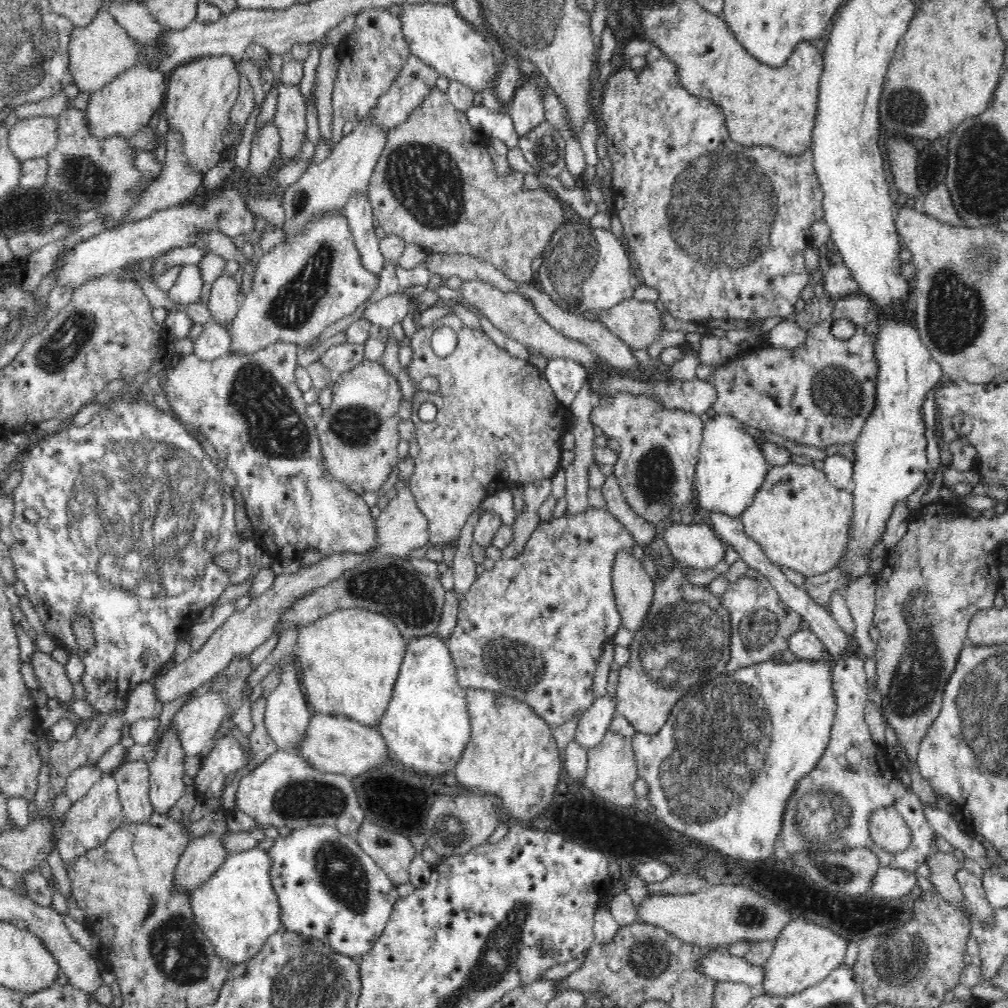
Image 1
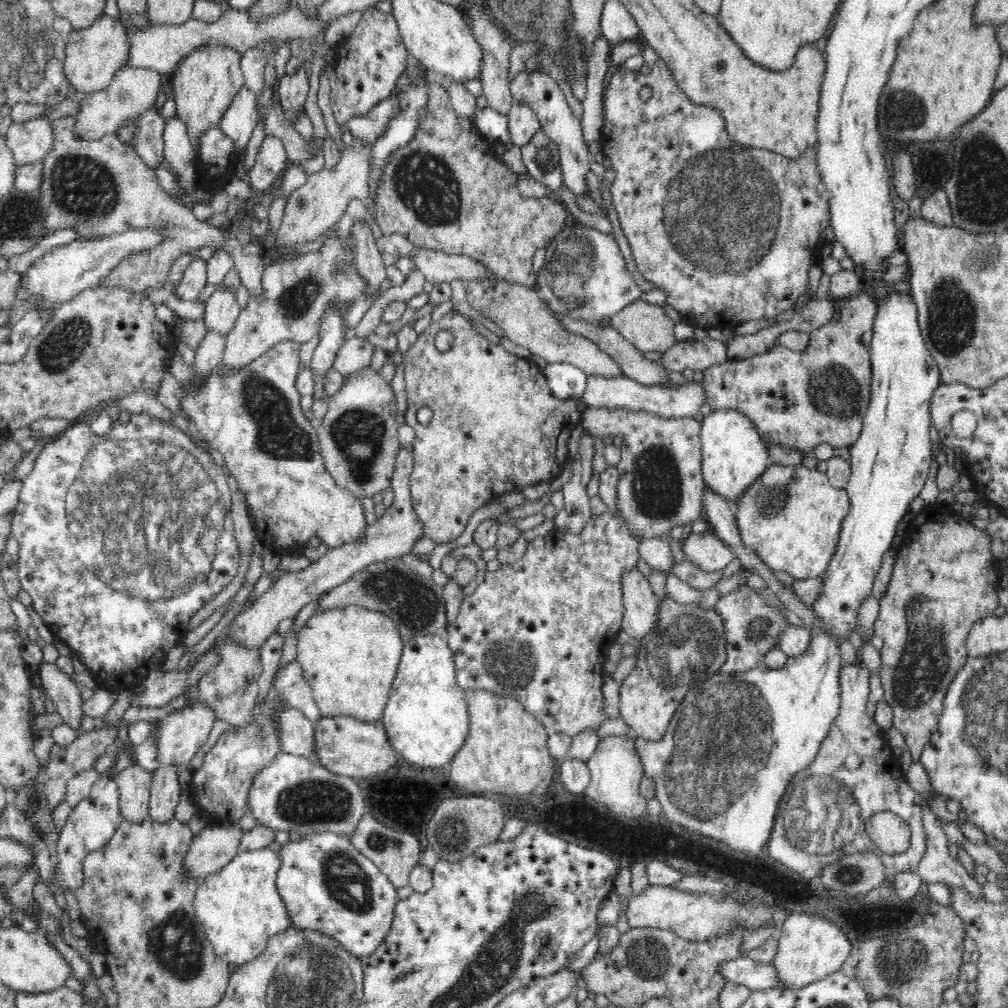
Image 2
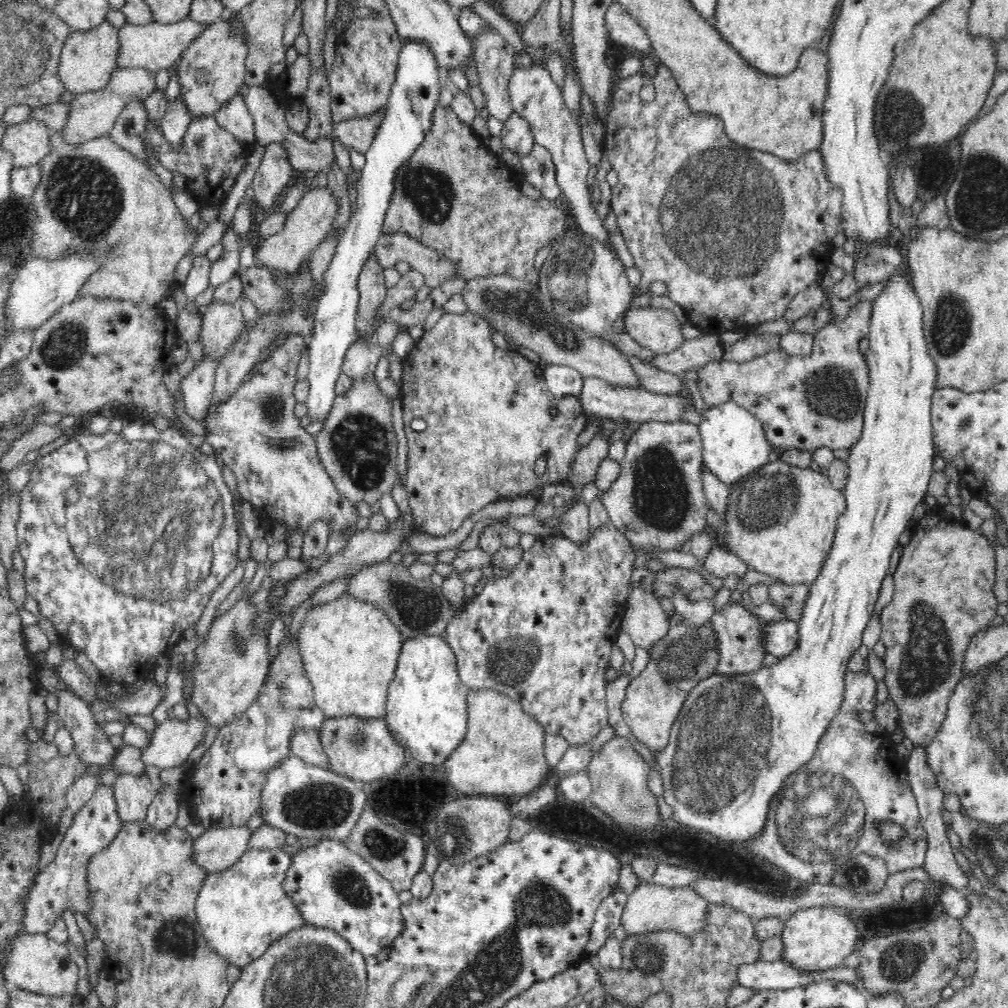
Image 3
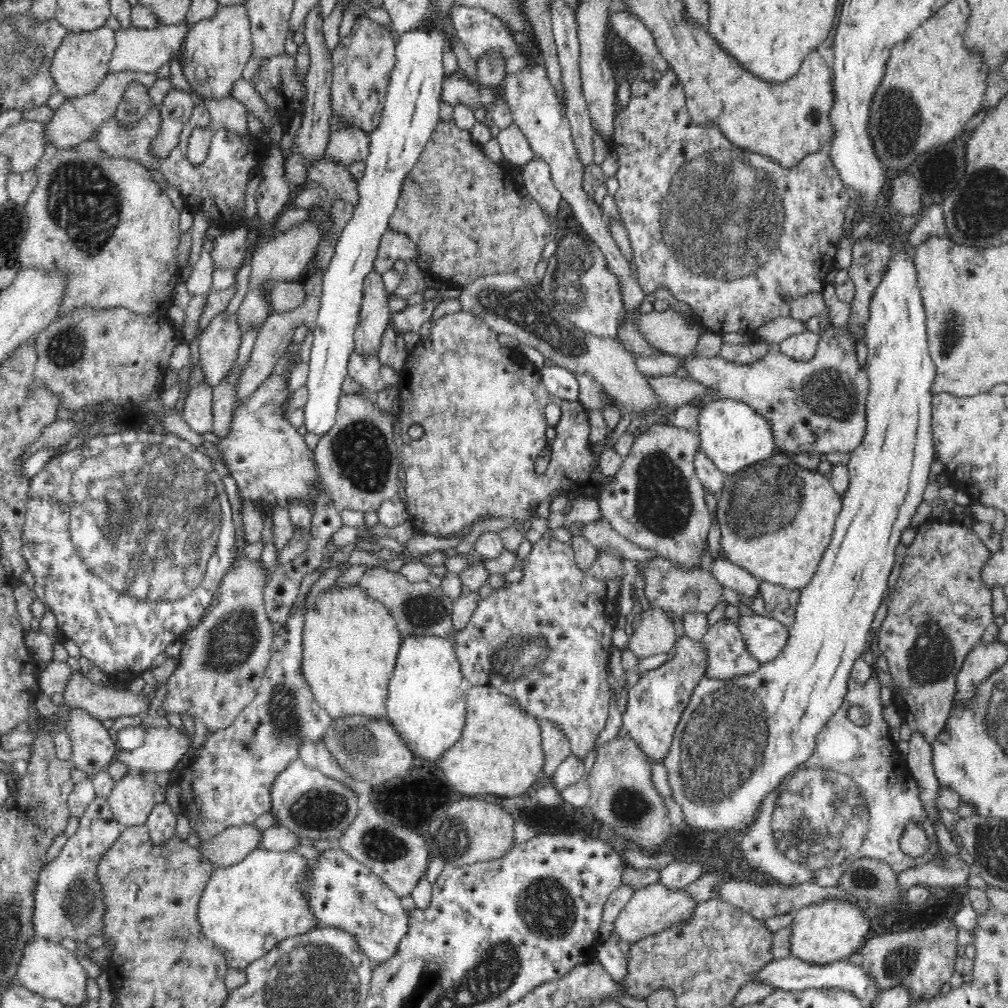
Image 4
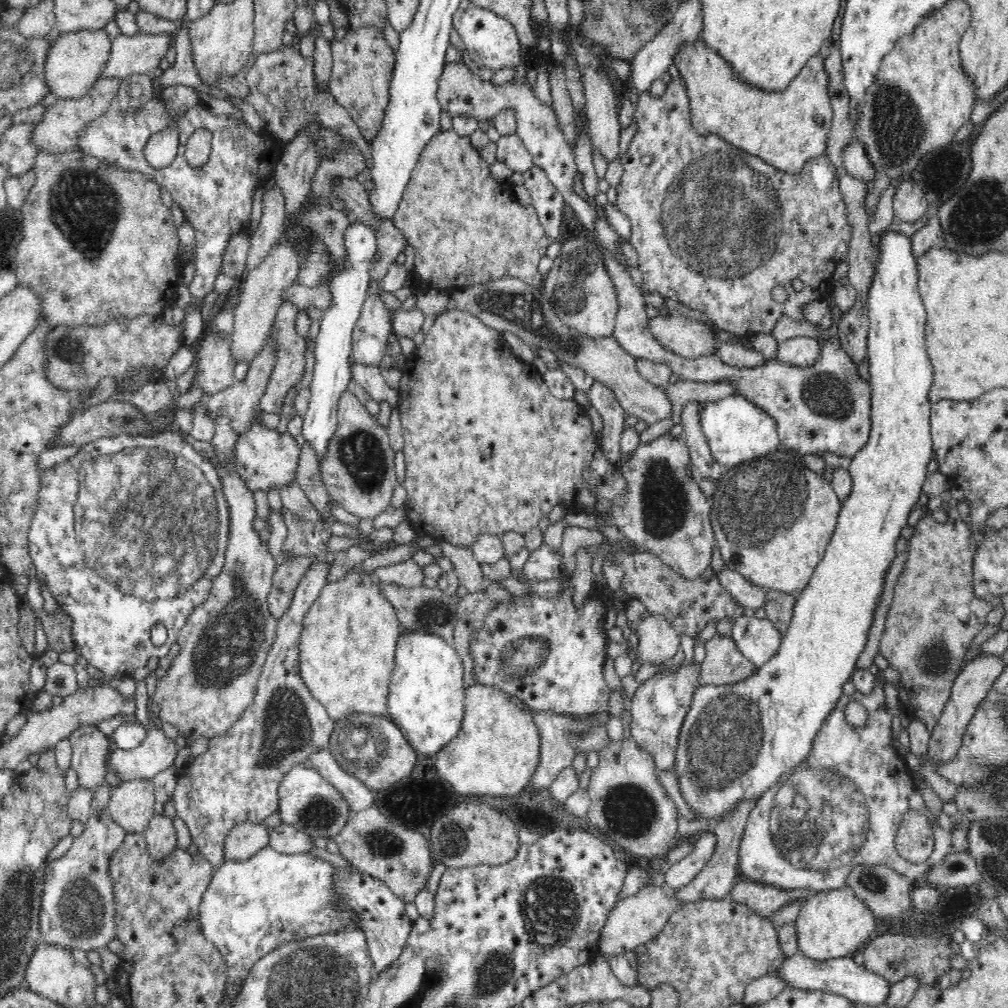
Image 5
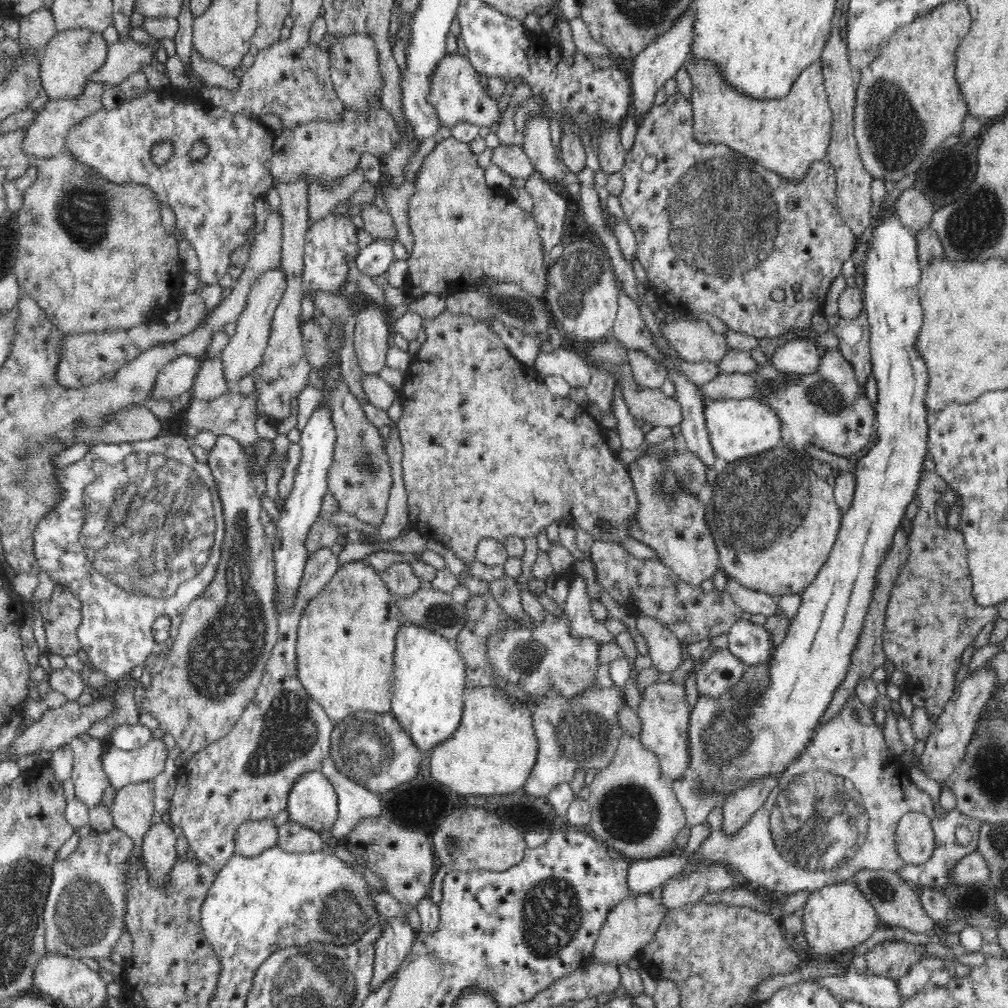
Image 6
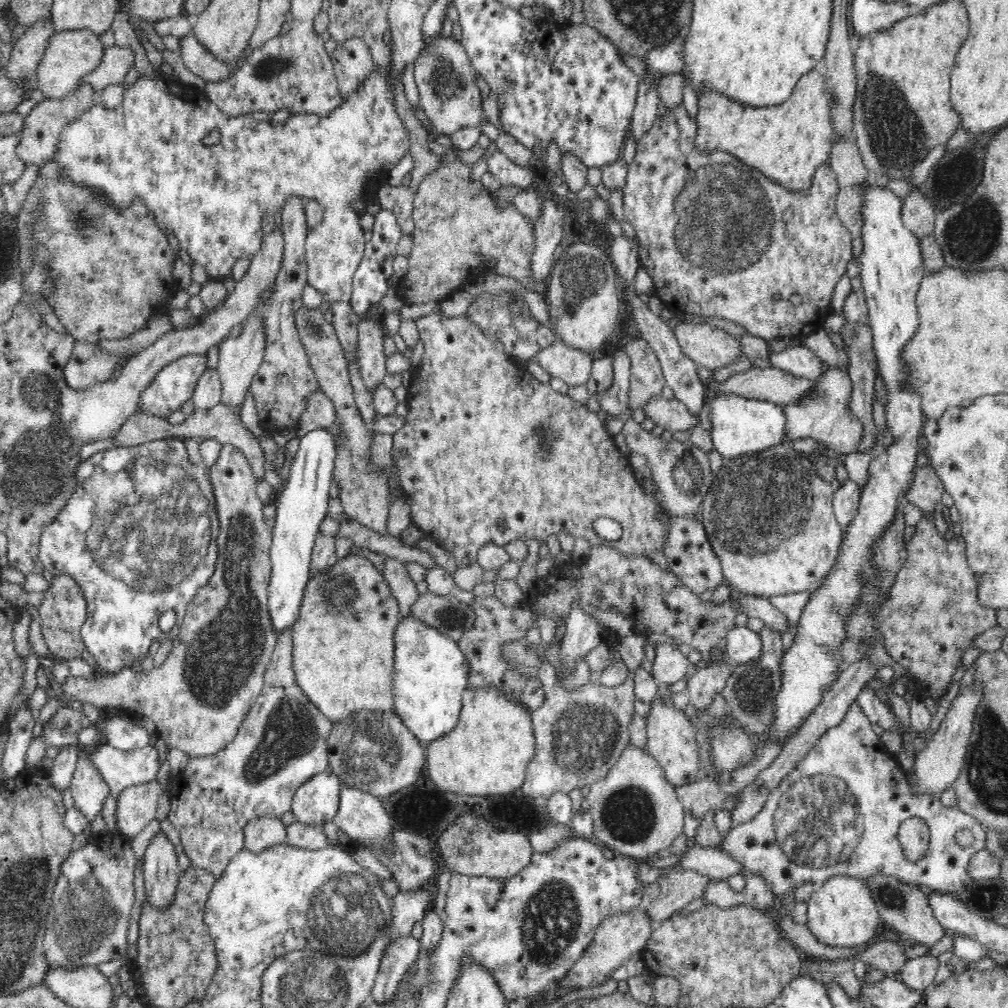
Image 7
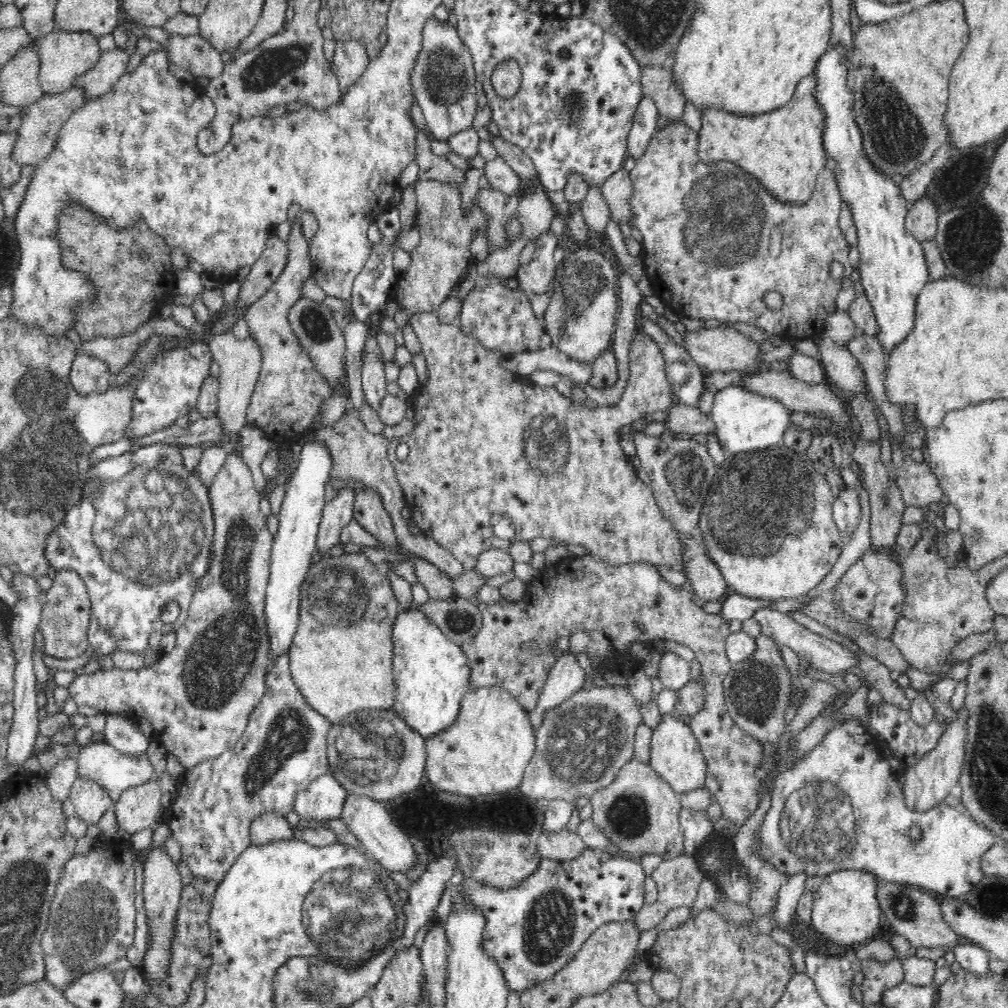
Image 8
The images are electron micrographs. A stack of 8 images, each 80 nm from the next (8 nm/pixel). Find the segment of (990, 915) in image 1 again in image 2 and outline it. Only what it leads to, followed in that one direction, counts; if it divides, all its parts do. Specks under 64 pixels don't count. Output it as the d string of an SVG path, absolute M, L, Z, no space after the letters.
M922 800L923 825L926 829L927 850L918 864L916 872L923 880L938 882L967 892L973 900L982 900L982 884L972 879L964 866L950 854L948 837L942 829L938 815L934 814L926 801Z

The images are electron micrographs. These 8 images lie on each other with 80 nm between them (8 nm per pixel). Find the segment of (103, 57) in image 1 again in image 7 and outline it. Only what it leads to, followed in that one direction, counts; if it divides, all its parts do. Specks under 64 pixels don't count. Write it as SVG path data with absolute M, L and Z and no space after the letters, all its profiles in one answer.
M87 30L56 31L49 38L42 60L37 66L37 87L47 99L62 99L79 90L84 76L94 71L103 59L100 35Z

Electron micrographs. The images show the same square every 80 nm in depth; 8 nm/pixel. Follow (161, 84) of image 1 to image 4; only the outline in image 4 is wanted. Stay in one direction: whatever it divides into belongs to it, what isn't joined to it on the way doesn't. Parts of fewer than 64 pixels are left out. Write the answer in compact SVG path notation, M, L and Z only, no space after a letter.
M108 72L102 84L94 92L82 97L68 98L53 112L50 123L45 124L46 144L51 142L58 148L66 148L94 138L93 132L104 121L107 121L110 117L114 118L119 102L132 83L139 83L150 89L157 80L156 73L151 72Z

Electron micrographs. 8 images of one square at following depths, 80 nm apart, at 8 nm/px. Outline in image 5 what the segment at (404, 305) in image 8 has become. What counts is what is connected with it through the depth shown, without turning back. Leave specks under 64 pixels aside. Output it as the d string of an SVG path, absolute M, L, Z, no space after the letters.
M453 127L445 131L440 128L438 131L440 131L440 134L432 136L428 144L424 147L424 150L420 153L418 162L411 172L408 187L404 190L397 211L392 218L394 227L398 228L405 236L406 242L412 245L415 254L413 274L415 274L415 278L417 278L417 282L420 284L418 288L457 291L464 290L470 285L476 285L490 280L498 280L508 276L520 278L522 282L534 288L541 289L543 281L542 274L538 271L538 264L540 264L540 258L546 256L546 248L548 248L551 242L549 241L550 237L547 235L546 229L543 228L543 222L540 221L540 216L538 212L536 212L535 205L520 204L519 201L514 200L514 196L512 196L512 184L500 183L490 176L490 166L488 166L488 163L472 148L472 143L470 143L468 136L458 134Z

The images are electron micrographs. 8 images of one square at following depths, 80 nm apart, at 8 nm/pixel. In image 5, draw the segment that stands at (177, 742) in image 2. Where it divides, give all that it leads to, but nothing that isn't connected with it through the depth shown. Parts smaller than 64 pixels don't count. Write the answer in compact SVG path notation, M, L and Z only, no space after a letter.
M144 680L137 683L134 700L136 706L136 711L134 712L136 719L140 721L142 725L146 726L148 734L146 734L144 742L136 748L124 750L117 747L112 750L111 759L107 761L107 768L112 772L115 772L121 782L128 780L151 780L156 776L156 774L158 774L158 772L166 770L169 766L174 766L174 759L176 758L176 753L178 752L175 741L172 741L172 739L165 736L162 728L156 729L153 720L149 718L148 701L150 700L150 697L147 694L147 687Z

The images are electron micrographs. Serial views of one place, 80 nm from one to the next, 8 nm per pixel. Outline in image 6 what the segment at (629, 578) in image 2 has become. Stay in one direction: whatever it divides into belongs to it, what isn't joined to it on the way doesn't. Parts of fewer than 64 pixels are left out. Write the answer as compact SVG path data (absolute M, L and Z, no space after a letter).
M647 618L640 619L640 628L645 634L648 655L660 675L676 675L685 668L682 662L682 643L676 638L674 631L666 628L659 621Z

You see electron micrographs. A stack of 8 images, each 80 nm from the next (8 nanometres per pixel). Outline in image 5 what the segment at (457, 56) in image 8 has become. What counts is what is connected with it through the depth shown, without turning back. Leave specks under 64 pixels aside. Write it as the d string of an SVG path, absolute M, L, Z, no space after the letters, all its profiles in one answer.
M462 61L445 63L440 82L438 82L438 92L436 94L441 110L449 111L450 115L465 113L470 118L474 117L479 120L492 120L502 109L512 111L516 115L516 126L522 128L526 126L526 132L518 132L523 140L527 151L532 155L533 164L539 165L550 182L557 188L566 202L570 204L570 208L575 212L576 217L590 232L596 232L597 223L601 219L600 207L592 208L586 200L582 200L578 193L574 192L574 178L579 178L579 169L575 161L574 153L572 153L571 145L568 144L566 131L562 125L558 113L555 110L544 106L534 92L530 90L530 84L510 84L507 82L502 86L494 86L490 81L483 82L476 74L470 71L470 68Z

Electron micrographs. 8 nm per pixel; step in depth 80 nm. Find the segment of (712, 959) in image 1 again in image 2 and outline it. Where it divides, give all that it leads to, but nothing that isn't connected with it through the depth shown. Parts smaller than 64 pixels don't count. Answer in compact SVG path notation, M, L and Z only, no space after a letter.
M746 955L720 961L715 968L718 975L723 976L728 983L747 987L750 991L778 987L777 972L773 964L758 963Z

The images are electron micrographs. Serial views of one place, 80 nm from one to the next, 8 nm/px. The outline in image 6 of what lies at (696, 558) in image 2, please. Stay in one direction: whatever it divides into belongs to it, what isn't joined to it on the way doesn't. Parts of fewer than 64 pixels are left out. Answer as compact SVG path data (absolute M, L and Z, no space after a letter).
M727 577L725 588L743 611L750 614L764 614L767 618L776 614L777 597L759 590L746 588L735 578Z

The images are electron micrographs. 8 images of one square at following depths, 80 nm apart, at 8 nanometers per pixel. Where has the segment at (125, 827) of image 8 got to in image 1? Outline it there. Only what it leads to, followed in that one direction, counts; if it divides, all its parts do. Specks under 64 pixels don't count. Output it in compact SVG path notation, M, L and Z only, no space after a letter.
M145 761L122 762L111 774L117 782L125 818L144 823L153 813L149 796L149 768Z

